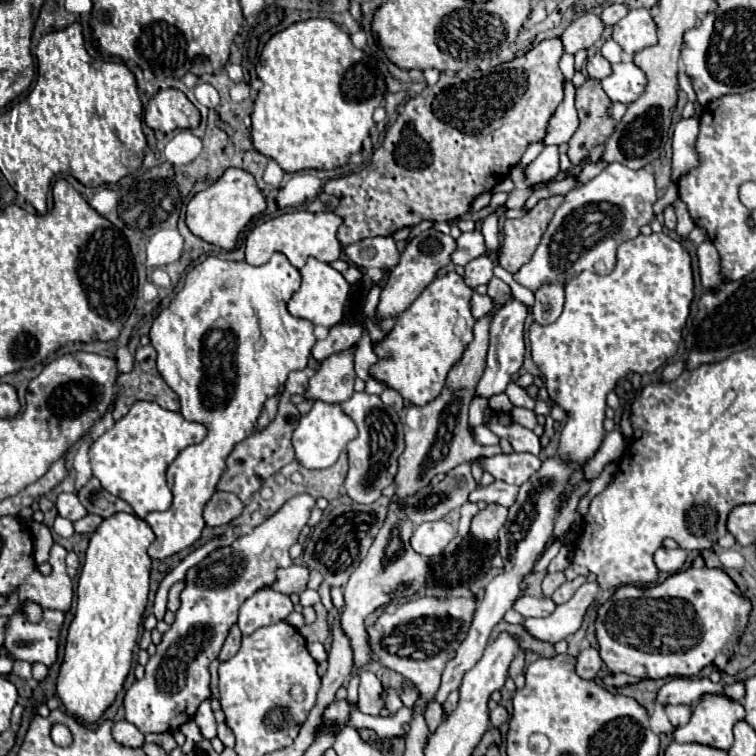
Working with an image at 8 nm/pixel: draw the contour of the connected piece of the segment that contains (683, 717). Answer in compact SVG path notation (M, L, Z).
M668 704L668 706L664 706L664 712L668 714L672 726L676 728L676 726L682 726L682 724L686 724L690 720L692 706L670 706Z

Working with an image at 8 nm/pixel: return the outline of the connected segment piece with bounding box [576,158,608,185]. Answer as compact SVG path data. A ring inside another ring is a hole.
M601 158L594 163L588 163L576 178L584 185L597 176L607 165L608 163Z

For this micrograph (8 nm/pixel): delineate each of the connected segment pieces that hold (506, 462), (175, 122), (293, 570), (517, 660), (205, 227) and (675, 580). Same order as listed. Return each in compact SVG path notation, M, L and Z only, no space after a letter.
M514 452L514 454L482 458L482 464L484 464L484 470L488 470L496 480L522 486L542 466L542 460L528 452L520 452L520 454Z
M168 88L160 90L148 102L144 120L156 132L172 132L176 128L196 128L200 124L200 112L184 92Z
M288 566L284 570L276 572L276 582L272 582L272 590L280 590L282 594L300 594L306 590L310 570L306 566Z
M520 650L510 665L508 676L512 679L515 679L518 674L521 674L523 672L524 663L525 651Z
M228 168L214 184L210 184L190 200L186 208L186 224L194 236L206 240L208 244L220 246L224 250L234 250L240 232L254 216L262 214L264 210L266 200L256 186L254 176L242 168Z
M688 568L688 570L680 570L672 576L668 576L662 584L644 586L642 590L638 586L620 586L616 590L616 594L598 608L596 638L598 638L598 644L600 644L600 656L602 656L604 664L610 668L610 672L624 672L624 674L630 674L630 676L636 676L636 678L670 678L670 676L684 676L684 678L688 676L690 678L690 676L696 676L704 666L712 664L718 654L732 656L736 644L740 642L740 634L744 634L744 630L746 630L750 612L752 612L750 600L742 596L736 582L722 568L712 568L712 570L710 568L700 568L700 570L698 568Z

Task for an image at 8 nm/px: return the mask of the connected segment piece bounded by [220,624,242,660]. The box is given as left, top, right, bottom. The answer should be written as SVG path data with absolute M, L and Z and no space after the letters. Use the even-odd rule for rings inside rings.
M232 624L232 628L230 628L230 634L228 634L228 638L226 638L226 642L224 642L224 648L222 648L222 654L220 654L220 660L228 660L228 658L232 658L236 652L238 652L238 648L240 648L242 638L242 632L238 630L238 626L236 624Z

